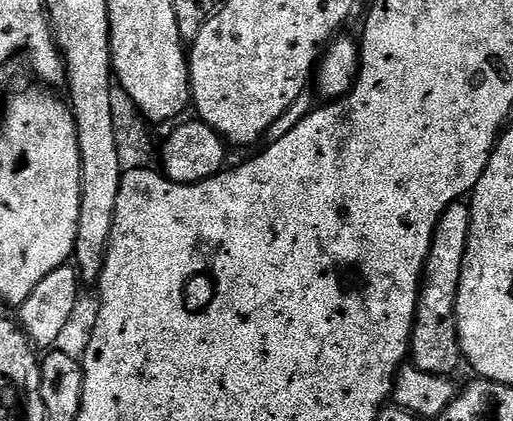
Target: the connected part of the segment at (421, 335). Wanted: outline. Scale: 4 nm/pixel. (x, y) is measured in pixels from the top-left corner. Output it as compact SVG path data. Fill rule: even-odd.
M458 202L447 206L435 226L425 273L421 275L421 295L417 297L417 313L413 323L413 342L409 345L409 356L416 368L432 376L452 377L453 371L463 364L457 333L457 295L470 230L471 214L468 203Z

